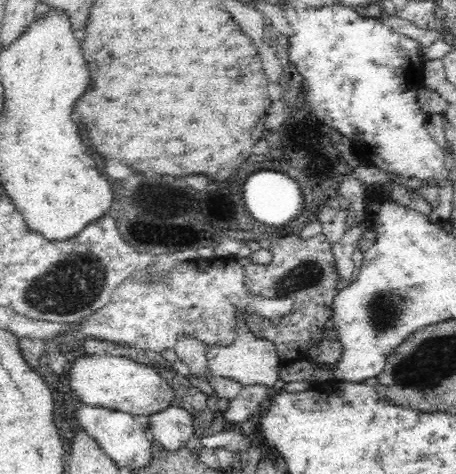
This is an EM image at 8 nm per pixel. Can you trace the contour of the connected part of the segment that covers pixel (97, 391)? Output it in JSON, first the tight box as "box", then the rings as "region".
{"box":[68,354,174,416],"region":[[[85,354],[78,356],[69,365],[68,380],[71,393],[80,404],[116,409],[134,416],[150,416],[168,408],[174,400],[172,388],[154,367],[140,364],[124,356]]]}

